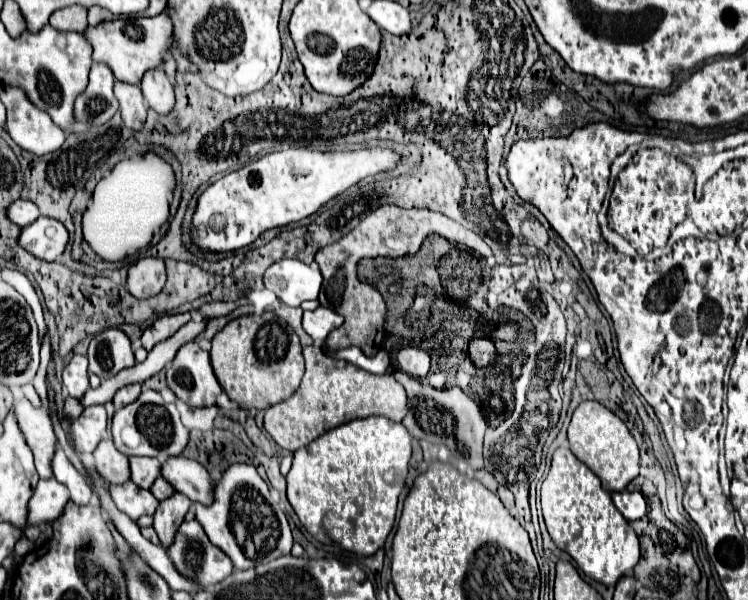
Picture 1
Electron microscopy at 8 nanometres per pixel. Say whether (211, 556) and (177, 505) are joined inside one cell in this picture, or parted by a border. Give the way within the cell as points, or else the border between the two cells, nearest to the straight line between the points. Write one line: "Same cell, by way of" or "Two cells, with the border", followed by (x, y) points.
Two cells, with the border (167, 549), (172, 545), (172, 542), (176, 537), (176, 532), (178, 531), (178, 528), (185, 521)

